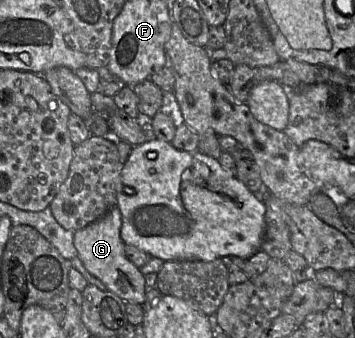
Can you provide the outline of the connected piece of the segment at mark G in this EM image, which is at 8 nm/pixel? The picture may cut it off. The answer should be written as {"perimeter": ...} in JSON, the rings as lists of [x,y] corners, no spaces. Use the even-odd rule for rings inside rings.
{"perimeter":[[[113,207],[99,220],[74,232],[75,248],[85,268],[104,283],[110,292],[114,293],[125,302],[144,305],[146,302],[145,293],[147,291],[145,275],[142,274],[140,268],[135,266],[125,255],[126,244],[121,238],[121,226],[121,212],[117,207]]]}

